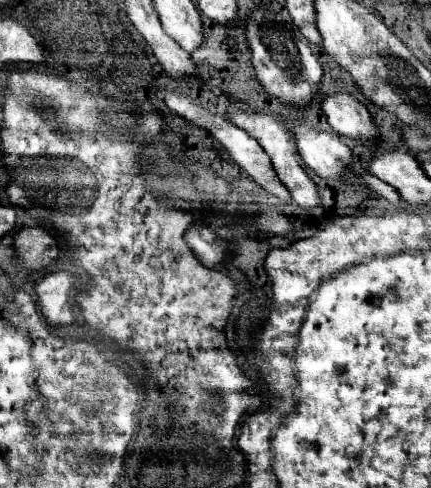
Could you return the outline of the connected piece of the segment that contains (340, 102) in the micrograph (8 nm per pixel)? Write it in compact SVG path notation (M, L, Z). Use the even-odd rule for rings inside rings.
M344 89L324 95L320 101L320 111L326 115L330 127L338 135L358 137L362 141L372 141L376 135L376 127L368 109Z

